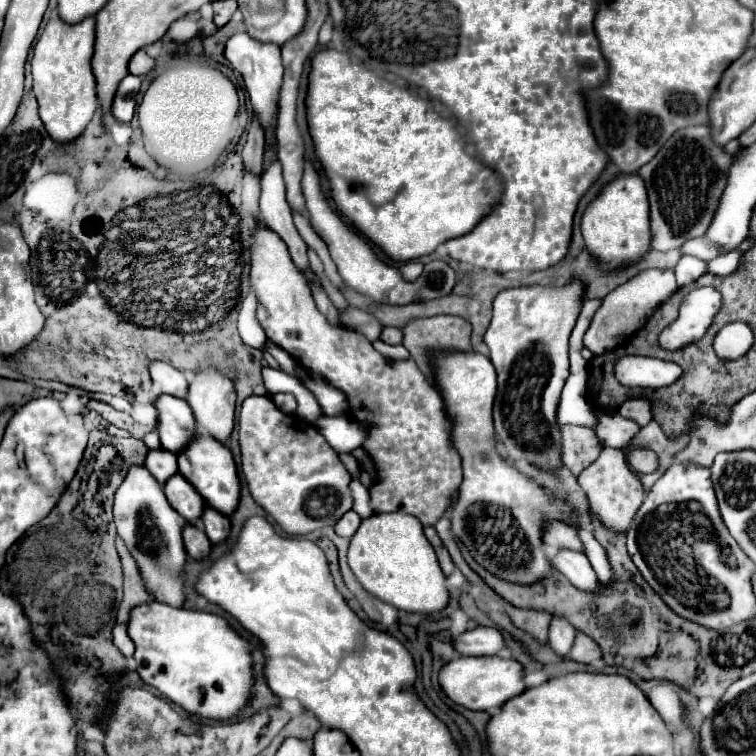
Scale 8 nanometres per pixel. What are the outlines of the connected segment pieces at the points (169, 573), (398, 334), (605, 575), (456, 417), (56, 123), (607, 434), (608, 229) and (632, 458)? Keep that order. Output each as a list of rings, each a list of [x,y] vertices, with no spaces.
[[[131,466],[127,472],[127,478],[119,486],[115,494],[115,524],[117,534],[123,538],[127,550],[137,562],[143,586],[147,594],[161,596],[165,604],[173,608],[183,608],[185,604],[185,590],[183,590],[183,574],[185,574],[185,562],[187,552],[181,540],[185,520],[173,512],[169,506],[163,486],[157,484],[157,480],[151,476],[151,472],[145,466]]]
[[[385,328],[381,332],[381,340],[387,342],[387,344],[401,344],[403,332],[401,332],[401,328]]]
[[[579,532],[579,540],[581,540],[583,552],[585,552],[585,556],[589,558],[589,562],[591,562],[591,566],[593,566],[593,570],[597,572],[599,580],[601,580],[603,584],[609,584],[609,578],[613,580],[613,572],[611,572],[611,568],[609,568],[607,556],[605,556],[603,548],[597,544],[593,532]]]
[[[441,352],[435,356],[435,380],[441,388],[445,400],[447,416],[453,420],[453,444],[463,460],[463,484],[459,486],[459,502],[451,514],[451,528],[455,536],[469,548],[473,558],[487,568],[491,574],[517,584],[533,584],[549,574],[551,562],[541,550],[541,520],[563,520],[567,508],[561,500],[551,498],[551,494],[541,488],[531,478],[525,478],[497,452],[493,438],[493,400],[497,390],[497,376],[491,360],[479,352]]]
[[[51,12],[43,34],[35,42],[31,58],[33,92],[39,102],[39,116],[49,136],[57,142],[75,140],[97,108],[97,82],[93,80],[91,68],[93,40],[93,16],[87,16],[81,24],[65,24],[57,12]]]
[[[603,410],[597,412],[599,424],[597,424],[597,438],[603,446],[613,446],[613,448],[623,448],[637,432],[637,424],[619,416],[617,410]]]
[[[617,174],[601,188],[597,198],[593,198],[583,212],[581,234],[589,252],[595,254],[607,270],[637,262],[649,252],[649,202],[645,182],[639,174]]]
[[[629,446],[627,448],[627,462],[633,470],[641,474],[651,474],[659,466],[659,458],[653,450],[643,448],[643,446]]]

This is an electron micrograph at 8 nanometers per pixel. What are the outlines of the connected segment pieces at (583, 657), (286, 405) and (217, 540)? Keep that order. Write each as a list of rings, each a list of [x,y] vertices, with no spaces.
[[[577,632],[577,640],[573,642],[569,658],[575,660],[575,662],[591,664],[593,660],[601,658],[601,648],[597,646],[597,642],[593,638],[585,636],[585,632]]]
[[[275,394],[273,396],[273,402],[277,404],[277,408],[281,408],[281,412],[287,412],[287,414],[295,414],[295,398],[291,394]]]
[[[205,508],[201,520],[203,520],[205,534],[209,536],[209,540],[211,540],[213,546],[221,544],[229,536],[229,532],[231,532],[229,518],[223,516],[223,514],[219,514],[219,512],[215,512],[213,508]]]

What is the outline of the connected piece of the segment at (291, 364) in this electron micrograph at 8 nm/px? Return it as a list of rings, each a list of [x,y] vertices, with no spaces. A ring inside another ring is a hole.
[[[267,342],[265,350],[267,350],[269,354],[273,354],[273,356],[275,356],[275,360],[281,364],[281,370],[285,370],[287,374],[293,374],[293,372],[295,372],[295,360],[293,360],[293,358],[283,350],[283,348],[279,348],[279,346],[275,346],[275,344]]]

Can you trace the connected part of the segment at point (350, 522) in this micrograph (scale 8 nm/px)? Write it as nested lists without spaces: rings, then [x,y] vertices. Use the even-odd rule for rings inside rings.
[[[349,510],[349,512],[347,512],[347,514],[337,522],[335,532],[337,532],[339,536],[343,536],[343,538],[351,538],[351,536],[357,532],[359,524],[361,524],[359,514],[357,514],[357,512],[353,512],[353,510]]]

